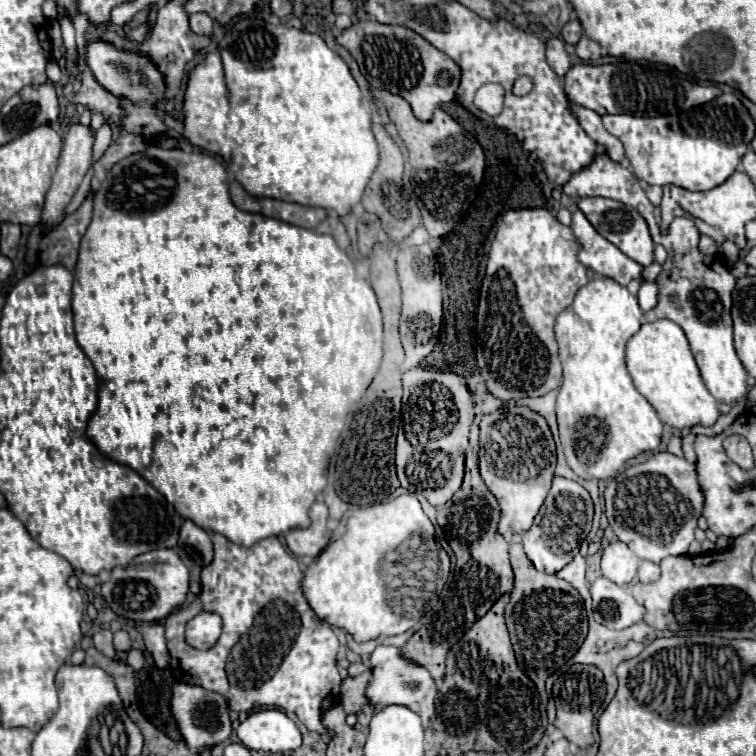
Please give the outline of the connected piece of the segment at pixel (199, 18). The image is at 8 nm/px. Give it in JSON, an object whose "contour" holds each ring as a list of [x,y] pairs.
{"contour":[[[196,12],[196,14],[190,16],[190,26],[192,26],[192,30],[196,34],[210,36],[212,34],[212,24],[214,24],[214,20],[208,14],[204,14],[204,12]]]}

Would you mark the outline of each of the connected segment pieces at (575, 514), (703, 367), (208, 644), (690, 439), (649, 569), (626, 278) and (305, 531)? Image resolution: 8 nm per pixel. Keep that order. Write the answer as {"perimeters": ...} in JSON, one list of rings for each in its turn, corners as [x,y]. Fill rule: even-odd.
{"perimeters":[[[[556,476],[552,480],[552,488],[544,502],[544,516],[540,518],[538,526],[532,526],[532,530],[524,532],[524,550],[530,562],[536,566],[536,570],[542,570],[546,574],[554,574],[560,568],[564,568],[580,550],[580,542],[588,536],[592,526],[592,498],[578,482]]],[[[668,254],[668,260],[662,266],[662,272],[656,278],[660,286],[658,304],[650,312],[644,314],[646,322],[654,322],[660,318],[668,318],[676,322],[692,348],[696,364],[702,372],[702,380],[710,394],[718,402],[736,404],[746,398],[746,370],[736,356],[732,344],[732,318],[730,318],[730,292],[736,284],[736,276],[732,276],[730,268],[722,258],[718,258],[718,270],[714,268],[714,258],[698,254]]],[[[202,612],[188,624],[189,644],[198,650],[208,650],[212,648],[222,630],[222,620],[214,612]]],[[[688,434],[682,438],[682,450],[684,450],[684,458],[688,462],[696,462],[696,454],[694,454],[694,434]]],[[[642,562],[640,570],[638,570],[638,580],[640,582],[654,582],[660,578],[660,570],[656,564],[652,562]]],[[[580,210],[572,214],[570,228],[582,248],[578,252],[578,260],[586,268],[592,268],[598,274],[604,274],[620,282],[622,286],[626,286],[632,278],[640,278],[642,266],[632,258],[628,258],[624,252],[620,252],[612,242],[602,238]]],[[[316,502],[310,510],[312,524],[308,528],[294,528],[286,534],[286,544],[296,556],[318,556],[330,542],[326,528],[326,506]]]]}

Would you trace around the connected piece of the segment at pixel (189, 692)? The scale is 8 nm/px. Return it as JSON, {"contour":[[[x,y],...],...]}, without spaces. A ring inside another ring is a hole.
{"contour":[[[174,682],[172,686],[172,698],[170,698],[172,714],[178,722],[180,734],[186,742],[186,746],[194,754],[202,754],[204,750],[212,750],[214,746],[226,742],[232,734],[232,722],[230,722],[230,708],[222,694],[204,690],[202,686],[192,686],[184,682]]]}

